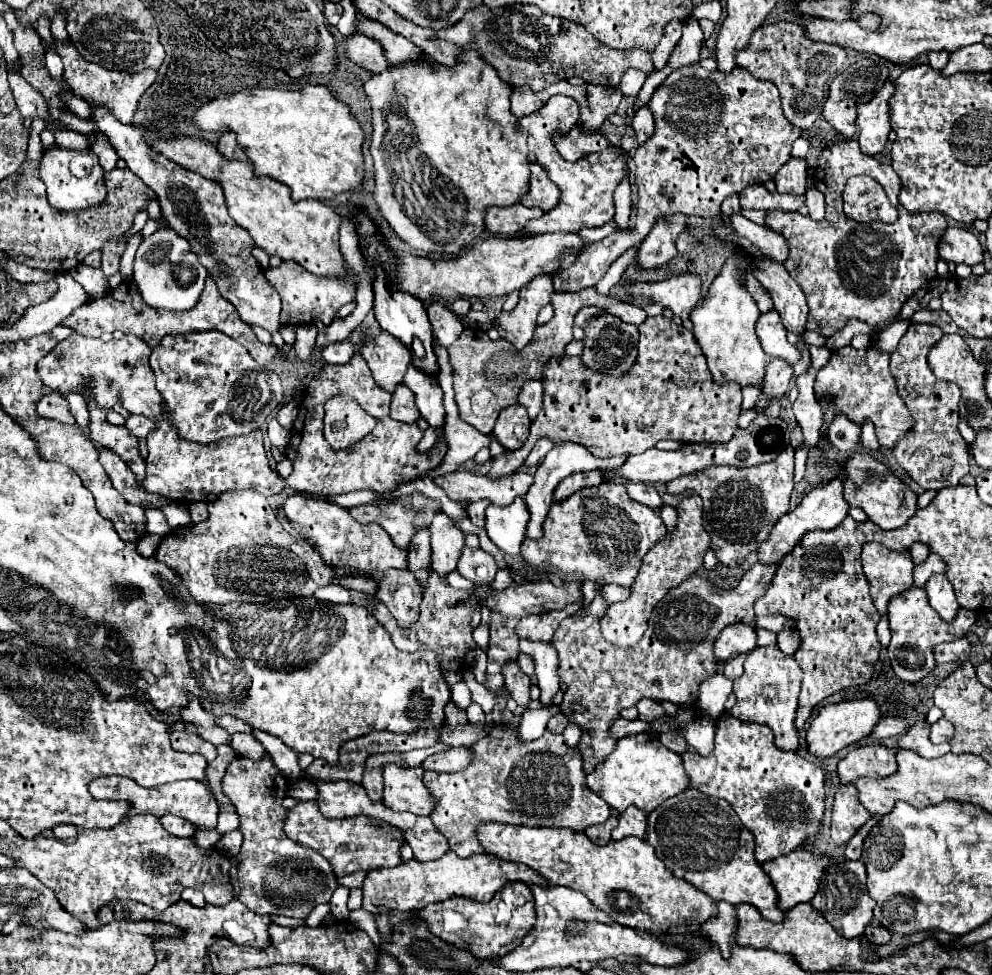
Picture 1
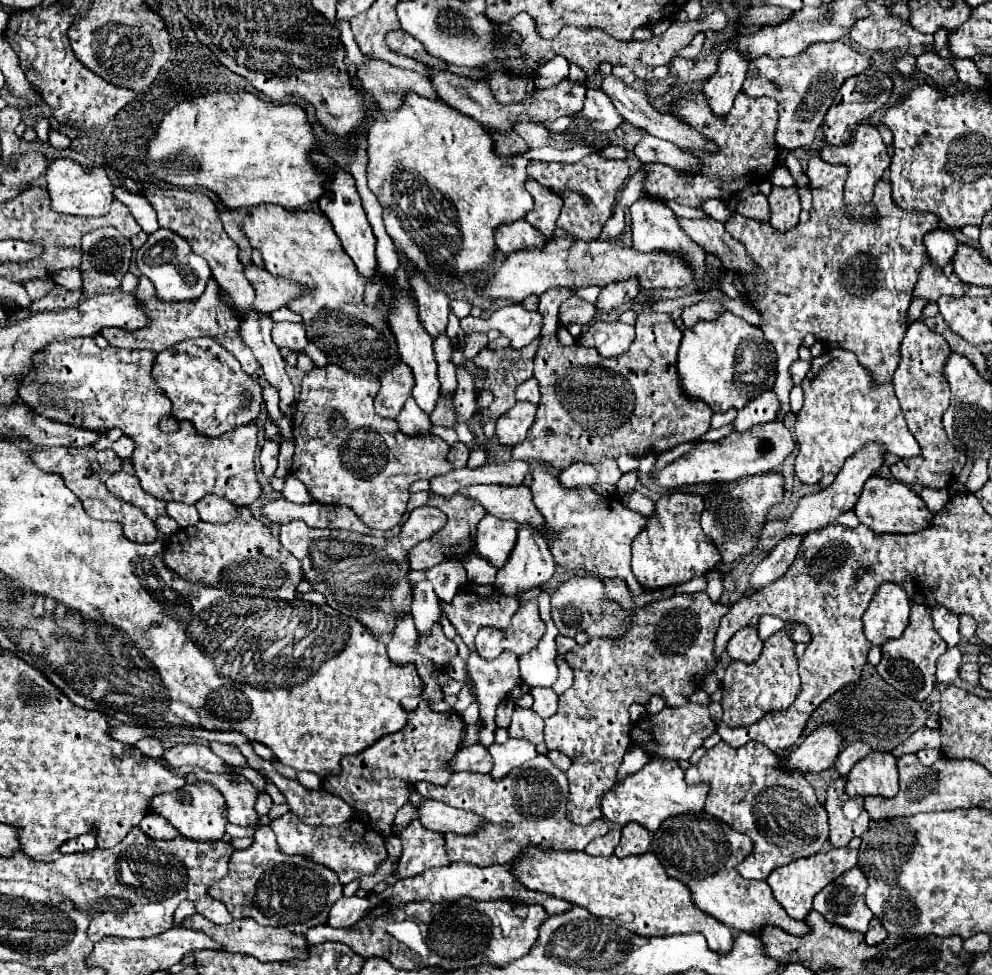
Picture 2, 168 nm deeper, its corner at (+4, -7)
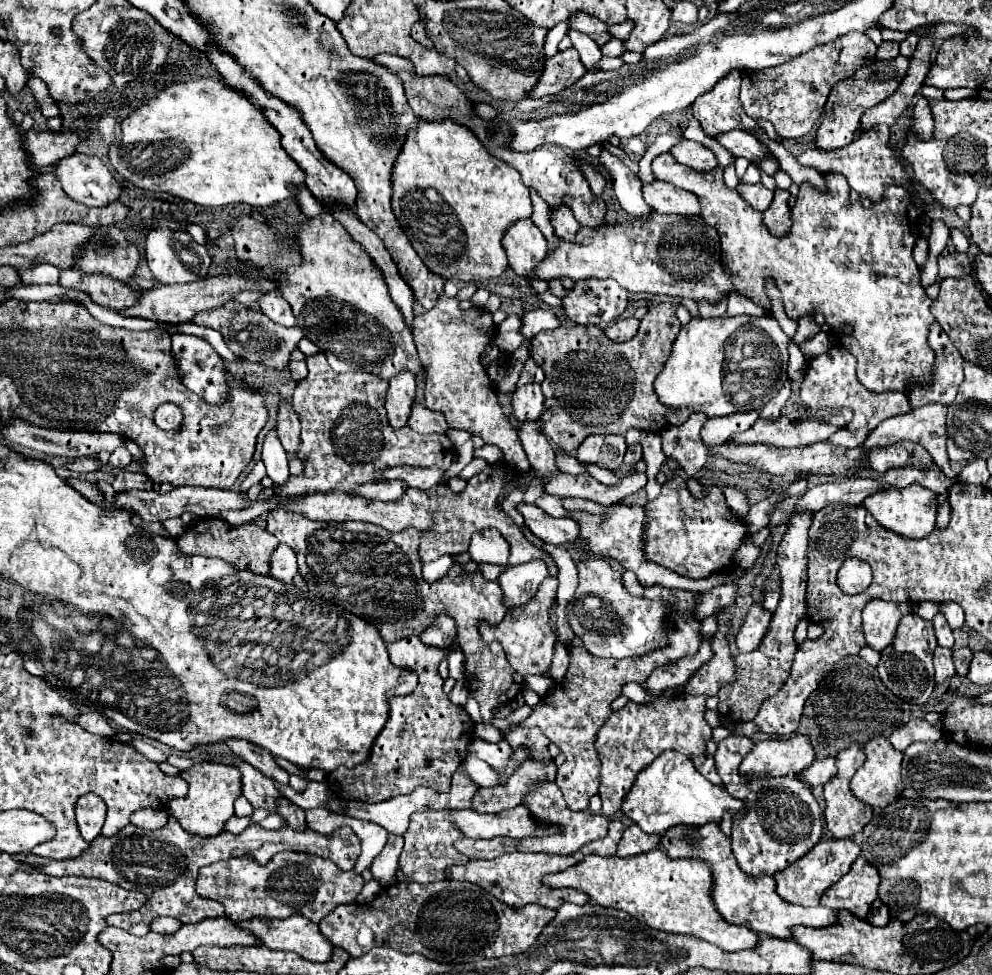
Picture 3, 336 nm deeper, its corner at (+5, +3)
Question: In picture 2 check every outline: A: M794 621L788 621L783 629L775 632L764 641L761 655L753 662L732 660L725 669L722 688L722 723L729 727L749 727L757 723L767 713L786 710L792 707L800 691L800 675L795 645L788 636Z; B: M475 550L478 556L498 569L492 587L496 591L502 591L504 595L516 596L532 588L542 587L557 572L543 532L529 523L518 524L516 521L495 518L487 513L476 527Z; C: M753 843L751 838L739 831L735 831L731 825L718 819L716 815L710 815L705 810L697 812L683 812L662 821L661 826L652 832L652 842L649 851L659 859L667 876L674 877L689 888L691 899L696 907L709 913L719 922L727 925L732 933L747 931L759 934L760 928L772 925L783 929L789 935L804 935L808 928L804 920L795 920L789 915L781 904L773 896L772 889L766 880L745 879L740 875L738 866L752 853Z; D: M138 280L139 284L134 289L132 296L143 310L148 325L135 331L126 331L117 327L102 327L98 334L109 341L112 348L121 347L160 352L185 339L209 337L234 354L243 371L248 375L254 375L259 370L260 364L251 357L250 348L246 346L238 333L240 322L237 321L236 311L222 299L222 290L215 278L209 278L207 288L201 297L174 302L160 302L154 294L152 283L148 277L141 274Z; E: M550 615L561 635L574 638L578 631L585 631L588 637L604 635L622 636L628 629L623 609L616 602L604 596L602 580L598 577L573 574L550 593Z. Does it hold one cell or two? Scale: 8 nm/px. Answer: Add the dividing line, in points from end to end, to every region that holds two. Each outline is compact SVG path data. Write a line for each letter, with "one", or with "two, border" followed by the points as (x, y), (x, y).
A: one
B: two, border (519, 524), (514, 546), (500, 569)
C: one
D: one
E: one

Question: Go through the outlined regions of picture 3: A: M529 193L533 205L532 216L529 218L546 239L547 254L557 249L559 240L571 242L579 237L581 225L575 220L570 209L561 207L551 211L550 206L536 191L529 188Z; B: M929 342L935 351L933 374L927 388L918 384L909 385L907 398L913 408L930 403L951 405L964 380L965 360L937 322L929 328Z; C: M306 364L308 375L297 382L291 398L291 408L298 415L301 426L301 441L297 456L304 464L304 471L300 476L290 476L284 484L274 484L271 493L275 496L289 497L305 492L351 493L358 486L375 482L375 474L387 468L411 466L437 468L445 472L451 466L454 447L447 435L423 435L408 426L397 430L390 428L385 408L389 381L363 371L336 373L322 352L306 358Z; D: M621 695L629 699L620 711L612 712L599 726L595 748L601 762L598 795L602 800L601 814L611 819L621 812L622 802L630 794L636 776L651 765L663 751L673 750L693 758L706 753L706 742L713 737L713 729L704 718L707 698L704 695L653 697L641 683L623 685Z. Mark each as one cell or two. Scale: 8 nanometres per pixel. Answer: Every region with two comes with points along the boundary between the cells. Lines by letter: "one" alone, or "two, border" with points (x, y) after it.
A: two, border (551, 211), (550, 222), (554, 233), (559, 239)
B: one
C: one
D: two, border (657, 698), (644, 702), (629, 700)

